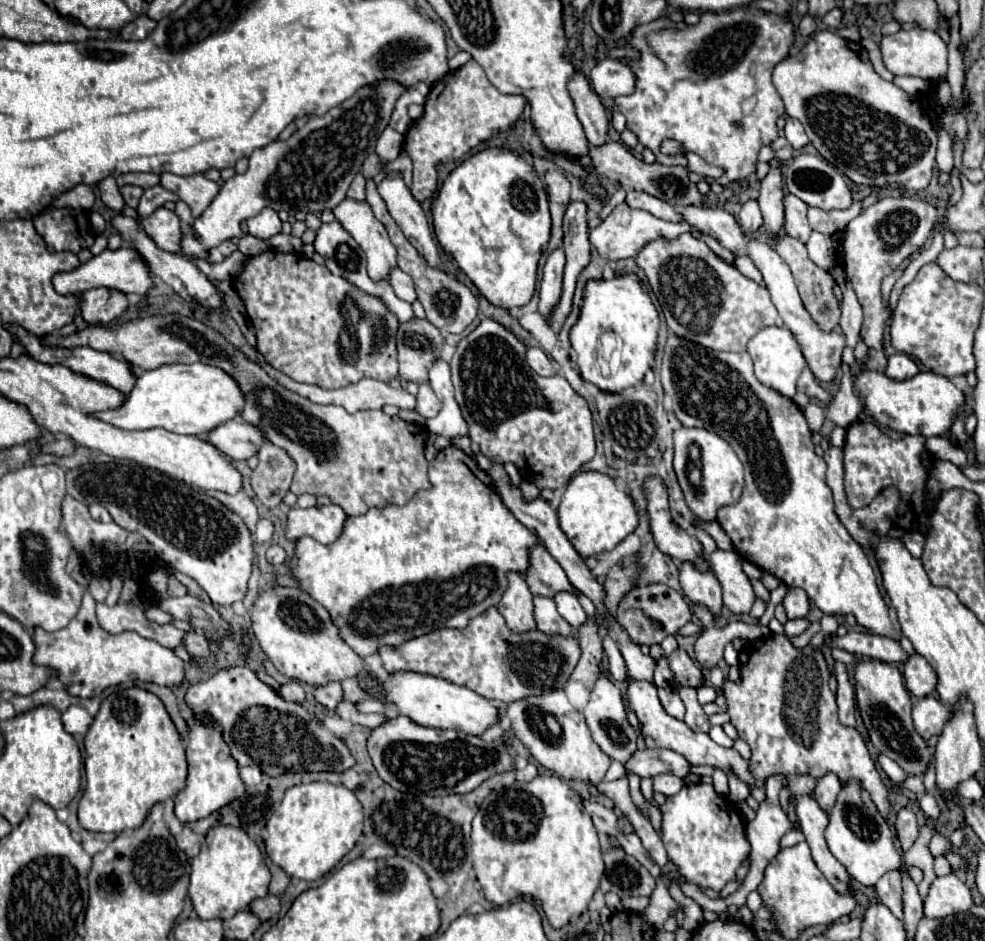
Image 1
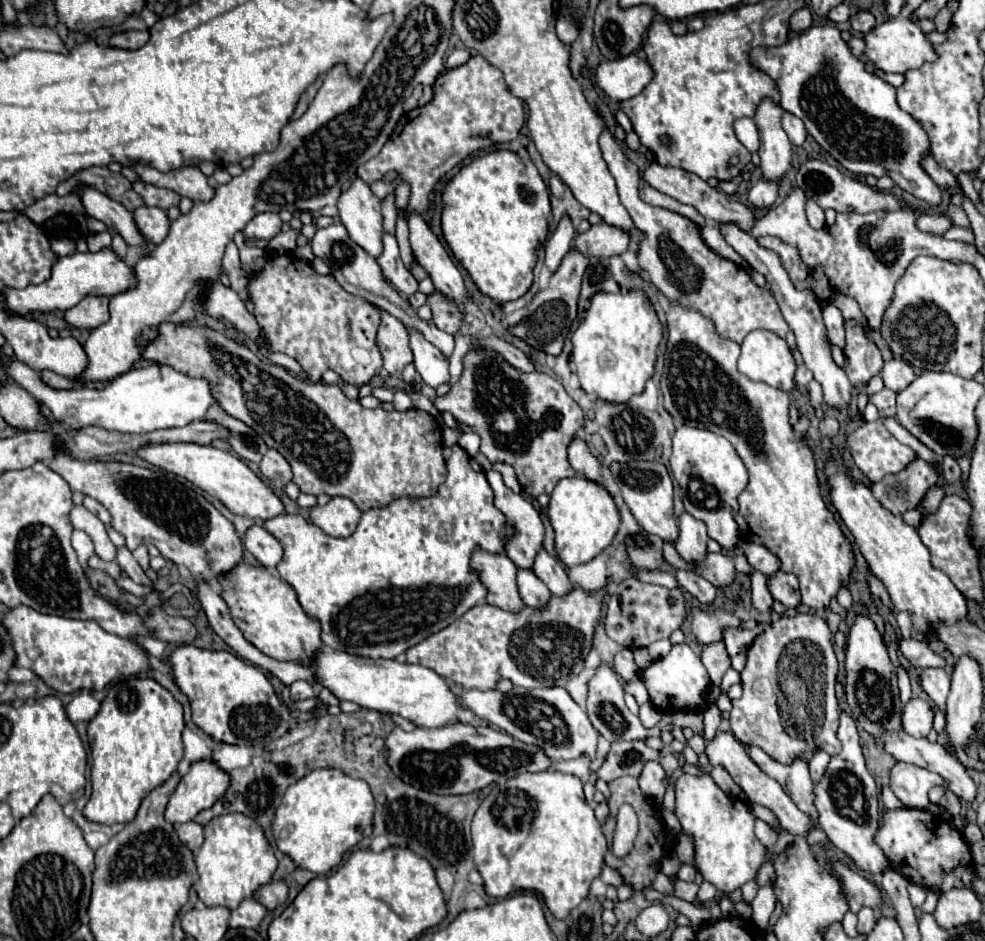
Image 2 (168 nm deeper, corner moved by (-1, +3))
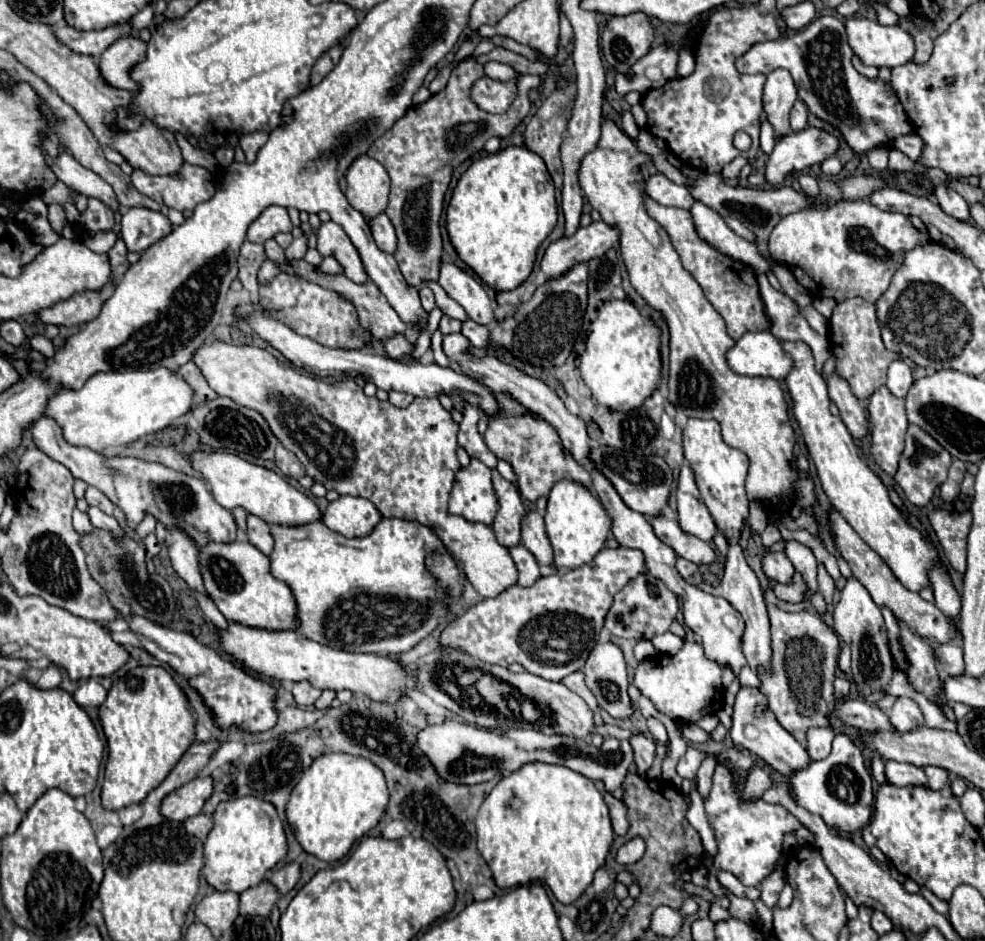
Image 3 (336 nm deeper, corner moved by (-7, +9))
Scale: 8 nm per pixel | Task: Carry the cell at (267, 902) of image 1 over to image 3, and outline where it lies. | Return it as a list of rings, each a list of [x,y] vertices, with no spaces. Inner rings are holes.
[[[287,863],[281,869],[271,871],[271,875],[269,875],[269,883],[273,883],[281,895],[289,893],[297,885],[297,881],[299,881],[299,865],[297,863]]]

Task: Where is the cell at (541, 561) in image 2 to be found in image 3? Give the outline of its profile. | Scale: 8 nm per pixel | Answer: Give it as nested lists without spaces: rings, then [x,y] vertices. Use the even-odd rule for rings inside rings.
[[[537,511],[527,513],[527,517],[523,521],[521,537],[523,537],[523,545],[535,555],[539,565],[553,567],[553,547],[549,543],[547,533],[545,533],[543,517],[537,515]]]

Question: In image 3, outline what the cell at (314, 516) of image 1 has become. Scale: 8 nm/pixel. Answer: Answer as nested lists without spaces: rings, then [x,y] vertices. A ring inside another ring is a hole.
[[[343,495],[331,501],[323,513],[323,523],[345,537],[363,537],[379,523],[381,513],[363,497]]]

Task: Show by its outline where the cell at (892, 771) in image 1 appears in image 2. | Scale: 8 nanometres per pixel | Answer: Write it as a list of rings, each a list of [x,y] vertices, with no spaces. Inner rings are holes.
[[[895,763],[895,767],[891,769],[889,787],[905,807],[913,807],[913,809],[929,807],[931,801],[927,793],[935,785],[947,785],[947,783],[943,781],[941,775],[929,769],[911,763]]]

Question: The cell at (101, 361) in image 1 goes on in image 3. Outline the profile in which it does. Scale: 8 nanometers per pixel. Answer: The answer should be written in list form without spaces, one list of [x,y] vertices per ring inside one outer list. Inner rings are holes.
[[[31,335],[31,337],[29,337],[29,345],[31,345],[31,349],[43,353],[47,359],[51,359],[51,357],[57,353],[57,347],[55,347],[53,341],[47,339],[45,335]]]

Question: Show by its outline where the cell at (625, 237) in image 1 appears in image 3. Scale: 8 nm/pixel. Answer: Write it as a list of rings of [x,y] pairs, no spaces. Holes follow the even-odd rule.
[[[593,221],[589,227],[579,227],[573,237],[561,237],[549,245],[541,261],[541,271],[547,279],[559,277],[575,263],[607,253],[615,243],[619,243],[619,235],[619,229],[605,221]]]

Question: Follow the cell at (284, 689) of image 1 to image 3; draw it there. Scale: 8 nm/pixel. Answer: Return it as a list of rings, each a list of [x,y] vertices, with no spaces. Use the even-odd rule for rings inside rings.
[[[309,681],[293,683],[291,693],[293,693],[299,707],[311,707],[315,703],[315,699],[321,695],[321,691],[317,687],[313,687]]]

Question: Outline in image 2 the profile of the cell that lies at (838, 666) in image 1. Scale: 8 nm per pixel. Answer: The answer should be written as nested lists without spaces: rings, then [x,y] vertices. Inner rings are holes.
[[[845,711],[841,713],[841,725],[839,725],[837,737],[839,737],[843,749],[839,755],[831,757],[831,761],[825,769],[825,775],[821,777],[821,781],[817,781],[813,785],[817,823],[827,833],[829,841],[837,849],[841,849],[847,857],[851,857],[859,869],[863,869],[871,875],[877,875],[889,867],[885,853],[873,843],[873,837],[875,837],[875,833],[879,829],[879,821],[881,821],[879,799],[877,799],[879,791],[877,791],[877,785],[871,777],[871,773],[865,767],[855,721]]]

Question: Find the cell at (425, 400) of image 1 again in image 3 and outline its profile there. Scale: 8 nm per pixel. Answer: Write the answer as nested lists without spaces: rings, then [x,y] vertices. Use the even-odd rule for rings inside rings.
[[[493,393],[493,397],[497,401],[497,413],[487,415],[485,443],[497,459],[511,463],[517,475],[519,493],[527,501],[535,503],[539,497],[547,497],[553,489],[553,483],[561,479],[573,479],[591,489],[589,473],[571,457],[571,453],[567,453],[567,449],[561,445],[557,429],[551,423],[529,413],[511,397],[511,393]]]

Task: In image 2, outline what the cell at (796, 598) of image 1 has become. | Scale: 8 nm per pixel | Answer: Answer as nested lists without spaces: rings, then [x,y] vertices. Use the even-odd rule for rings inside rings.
[[[777,571],[777,575],[767,577],[767,587],[773,599],[781,601],[787,609],[795,609],[801,603],[801,593],[799,593],[799,581],[797,575]]]

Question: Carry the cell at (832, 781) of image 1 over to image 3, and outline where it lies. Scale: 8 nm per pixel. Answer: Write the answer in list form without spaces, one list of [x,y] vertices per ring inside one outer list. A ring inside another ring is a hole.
[[[813,727],[807,731],[807,753],[813,761],[821,761],[831,753],[831,743],[833,743],[833,729],[819,729]]]

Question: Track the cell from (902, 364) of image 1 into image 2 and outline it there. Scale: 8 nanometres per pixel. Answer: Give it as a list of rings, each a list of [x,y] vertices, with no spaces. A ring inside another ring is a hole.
[[[893,357],[883,365],[881,377],[885,381],[885,387],[897,393],[897,391],[903,391],[915,379],[915,373],[907,361],[903,361],[901,357]]]

